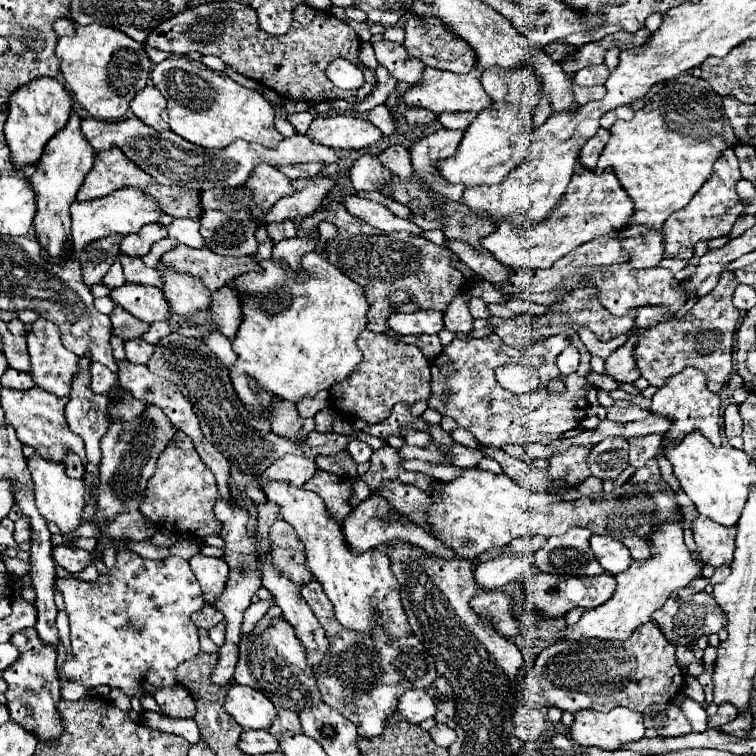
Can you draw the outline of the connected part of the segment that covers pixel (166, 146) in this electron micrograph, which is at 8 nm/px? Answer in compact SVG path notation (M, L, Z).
M82 118L80 122L82 136L88 140L88 144L94 150L108 150L112 146L118 146L132 162L136 162L144 172L154 176L164 186L188 186L192 190L208 190L208 188L220 188L220 186L234 186L240 188L244 180L248 180L252 168L260 162L266 162L270 166L282 166L282 164L300 164L300 162L324 162L334 164L338 160L334 148L326 148L320 144L312 144L306 136L290 136L284 138L276 150L264 148L260 144L252 144L246 140L234 140L224 150L208 150L200 148L192 142L186 142L178 134L166 130L156 132L142 124L138 118L128 118L120 122L104 122L96 118Z

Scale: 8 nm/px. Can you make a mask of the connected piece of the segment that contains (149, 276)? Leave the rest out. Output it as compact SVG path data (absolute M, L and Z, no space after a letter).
M122 254L120 256L120 264L124 268L126 280L132 280L136 284L150 284L150 286L158 286L160 288L160 284L162 284L160 274L154 268L146 266L142 262L142 258L130 258L130 256Z

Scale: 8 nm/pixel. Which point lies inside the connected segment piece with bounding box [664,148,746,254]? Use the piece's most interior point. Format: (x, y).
(711, 213)

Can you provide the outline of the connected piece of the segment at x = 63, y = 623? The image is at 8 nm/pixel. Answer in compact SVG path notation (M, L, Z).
M58 610L56 626L58 626L58 630L60 630L60 638L62 638L64 646L68 646L68 616L66 616L66 610Z

